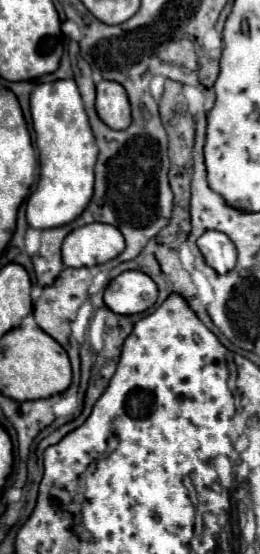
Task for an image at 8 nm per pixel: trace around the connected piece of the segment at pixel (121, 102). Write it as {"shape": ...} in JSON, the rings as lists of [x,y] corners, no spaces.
{"shape":[[[100,81],[96,85],[96,111],[112,129],[126,129],[132,121],[126,89],[116,81]]]}

